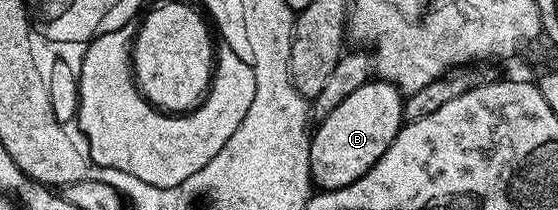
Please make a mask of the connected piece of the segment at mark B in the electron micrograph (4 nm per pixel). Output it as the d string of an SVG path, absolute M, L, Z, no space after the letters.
M370 79L359 91L351 91L327 119L323 119L312 130L309 139L309 176L313 179L313 184L318 190L342 189L355 179L359 179L377 160L391 147L395 135L401 130L403 118L401 116L401 106L403 104L403 94L389 81L380 79Z

